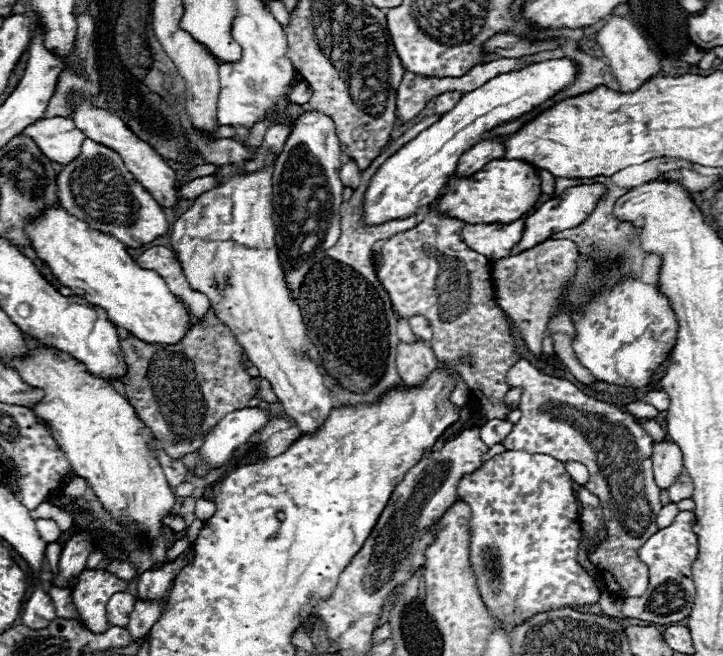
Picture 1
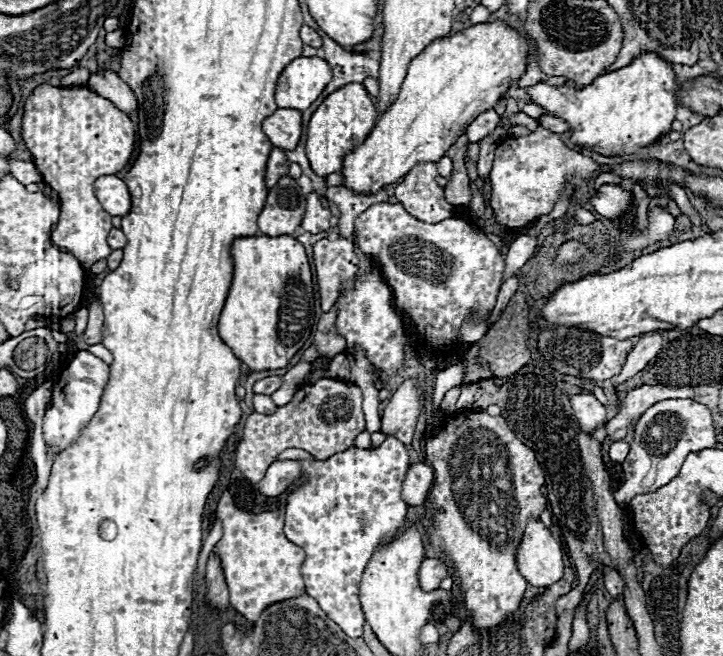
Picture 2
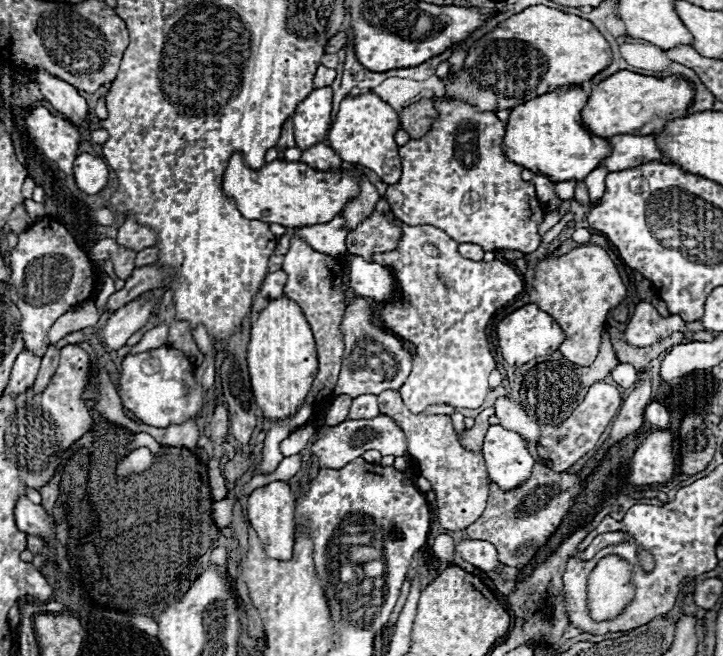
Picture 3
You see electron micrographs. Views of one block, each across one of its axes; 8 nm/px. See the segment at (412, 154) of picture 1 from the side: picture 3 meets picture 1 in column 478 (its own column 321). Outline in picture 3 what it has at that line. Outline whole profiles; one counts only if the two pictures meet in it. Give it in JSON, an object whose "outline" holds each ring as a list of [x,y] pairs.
{"outline":[[[314,88],[302,102],[296,104],[292,114],[296,146],[306,148],[324,140],[330,128],[332,114],[332,88]]]}

